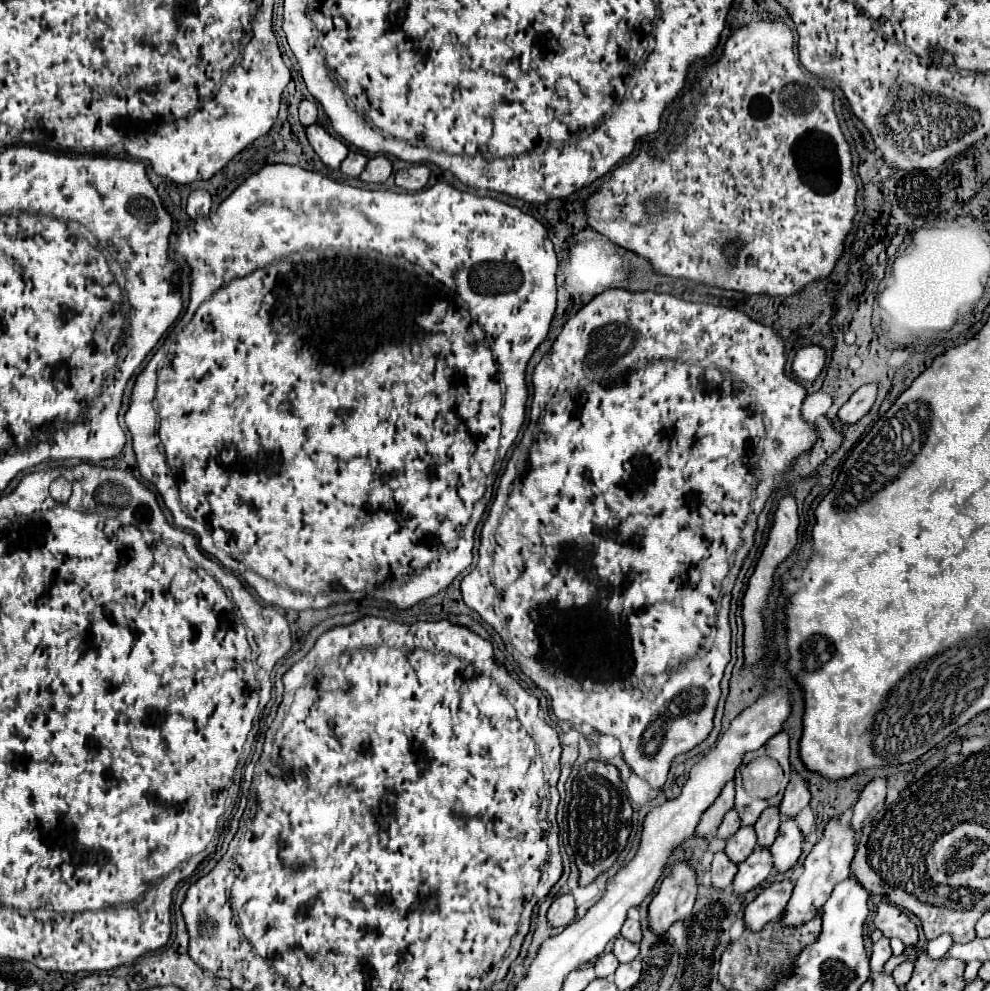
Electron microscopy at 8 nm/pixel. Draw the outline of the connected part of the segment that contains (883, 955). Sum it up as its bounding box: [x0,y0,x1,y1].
[871,936,891,962]

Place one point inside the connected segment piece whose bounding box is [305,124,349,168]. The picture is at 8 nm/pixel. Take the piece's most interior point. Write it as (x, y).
(330, 150)

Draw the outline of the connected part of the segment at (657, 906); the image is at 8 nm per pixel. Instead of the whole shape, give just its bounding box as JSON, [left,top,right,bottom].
[647,862,697,936]

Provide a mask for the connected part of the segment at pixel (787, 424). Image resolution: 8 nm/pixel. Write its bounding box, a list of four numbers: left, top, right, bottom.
[461,290,817,790]

